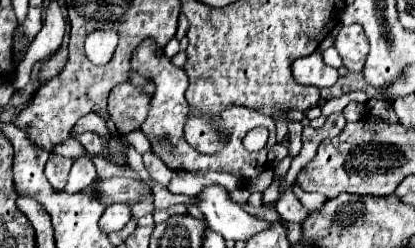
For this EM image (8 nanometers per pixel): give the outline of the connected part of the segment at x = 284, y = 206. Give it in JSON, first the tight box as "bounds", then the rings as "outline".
{"bounds":[276,189,308,223],"outline":[[[286,189],[286,193],[276,203],[276,211],[282,215],[282,219],[290,223],[302,223],[308,217],[308,211],[302,207],[302,203],[296,199],[296,195],[290,189]]]}

